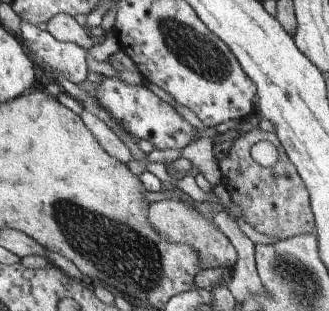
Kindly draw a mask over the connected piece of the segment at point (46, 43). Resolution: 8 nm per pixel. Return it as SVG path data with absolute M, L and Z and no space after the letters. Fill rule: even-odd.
M21 20L20 28L21 31L19 39L22 43L24 43L24 40L29 42L29 49L26 45L23 46L26 49L29 58L31 58L31 60L37 64L37 66L42 68L45 66L44 69L47 71L55 70L55 72L58 72L75 85L87 79L87 50L85 50L85 48L81 48L79 44L73 44L71 42L57 41L55 38L53 38L53 36L51 36L51 34L49 34L49 32L40 30L33 24L29 24L29 22L23 22L23 20Z

